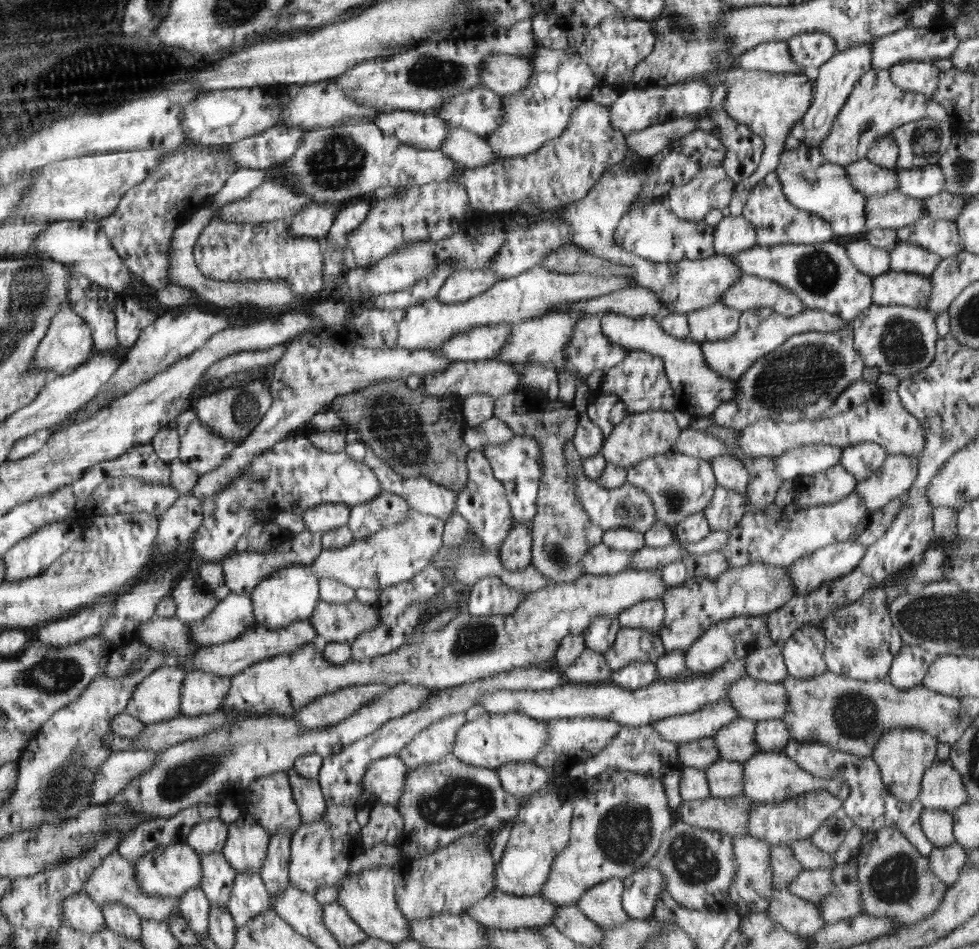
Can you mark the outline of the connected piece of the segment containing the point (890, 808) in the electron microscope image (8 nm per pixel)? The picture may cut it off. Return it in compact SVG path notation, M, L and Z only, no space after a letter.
M791 739L782 752L790 756L806 773L818 778L842 779L844 785L850 788L849 797L843 802L843 810L852 819L854 826L864 830L878 831L884 827L896 827L913 844L917 852L929 857L933 844L926 838L920 819L923 808L918 799L912 802L900 801L891 794L881 780L879 767L871 757L860 757L851 753L809 743L799 743Z

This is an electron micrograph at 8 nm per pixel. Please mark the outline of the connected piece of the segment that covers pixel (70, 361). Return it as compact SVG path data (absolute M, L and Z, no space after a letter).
M64 304L52 319L47 336L40 344L39 352L36 352L36 365L31 366L31 370L52 376L68 375L86 363L92 352L95 352L95 339L92 338L88 323Z

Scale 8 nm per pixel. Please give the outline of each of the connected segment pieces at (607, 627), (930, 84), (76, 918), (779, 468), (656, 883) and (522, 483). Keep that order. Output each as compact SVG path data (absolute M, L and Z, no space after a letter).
M596 617L596 620L588 626L586 632L582 633L584 643L586 643L586 647L604 654L615 644L621 628L617 617Z
M900 61L889 68L892 82L902 90L933 95L940 84L940 70L932 62Z
M84 892L64 897L65 917L67 925L83 933L96 933L106 925L99 903Z
M822 443L800 445L776 457L776 474L784 480L804 479L822 473L840 462L842 449Z
M652 864L630 877L623 879L626 890L623 894L624 907L631 919L649 918L660 902L660 893L667 886L667 879Z
M515 435L506 443L484 445L482 451L486 460L490 462L496 480L500 480L505 486L513 519L532 523L538 508L538 489L540 489L540 475L542 475L542 460L540 460L542 454L538 442L528 436Z

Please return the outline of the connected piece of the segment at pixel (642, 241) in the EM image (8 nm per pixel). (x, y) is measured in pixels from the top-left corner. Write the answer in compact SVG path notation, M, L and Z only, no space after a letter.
M666 196L650 201L644 207L626 211L615 231L615 242L636 257L658 263L679 263L687 260L703 260L715 254L714 226L704 221L681 219L666 204Z

